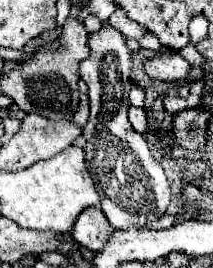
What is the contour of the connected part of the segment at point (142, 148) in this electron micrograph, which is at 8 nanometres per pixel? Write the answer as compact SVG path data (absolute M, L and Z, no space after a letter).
M102 26L98 32L88 34L88 48L90 54L80 62L80 76L88 84L90 92L90 118L84 126L86 136L86 168L100 192L100 208L106 214L106 218L112 222L116 230L128 230L130 226L142 228L150 222L156 222L160 216L164 216L168 202L170 202L170 184L166 180L166 174L162 166L152 158L148 144L144 138L132 128L128 120L128 92L130 92L130 72L132 72L132 50L128 48L122 32L118 32L112 26Z

